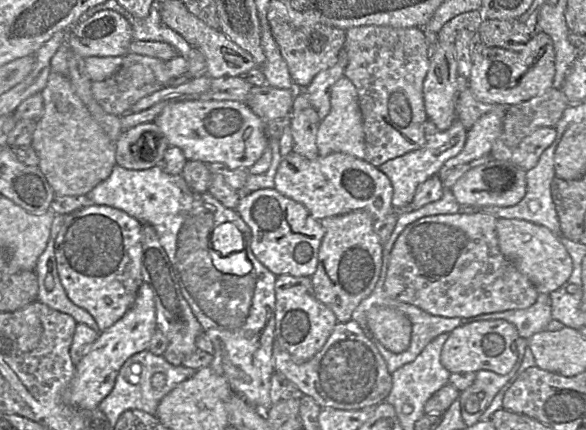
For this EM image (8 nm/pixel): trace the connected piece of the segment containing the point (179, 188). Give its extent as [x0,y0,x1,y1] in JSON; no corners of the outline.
[88,165,277,411]

